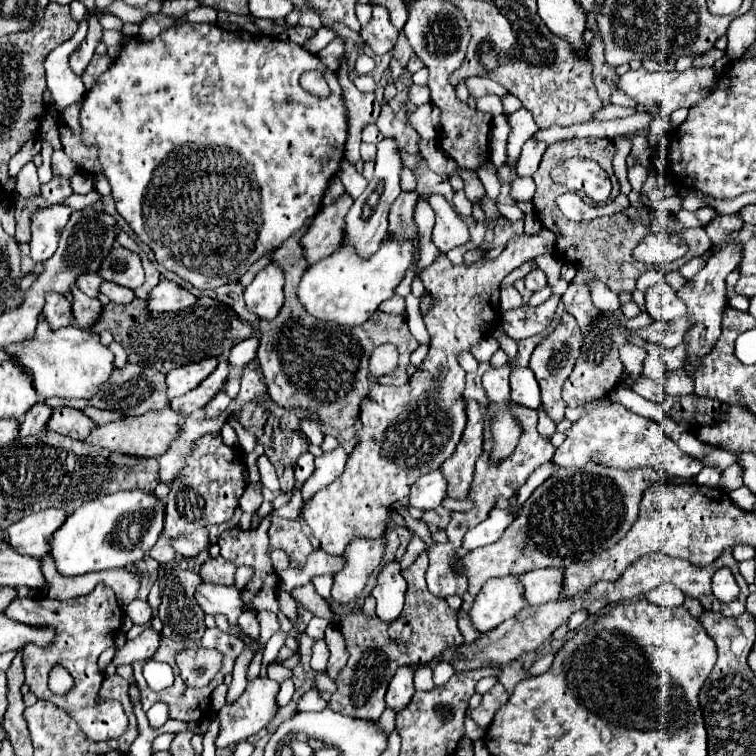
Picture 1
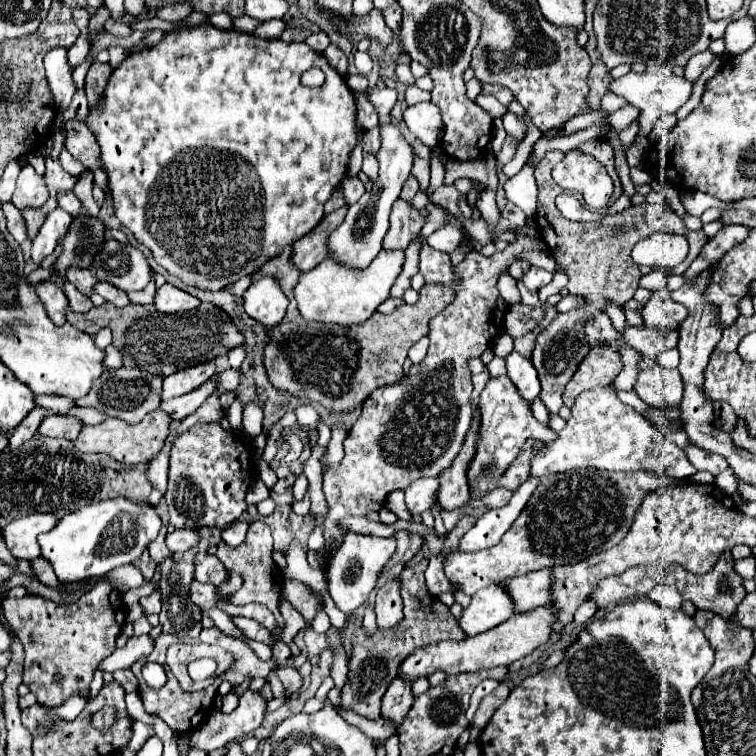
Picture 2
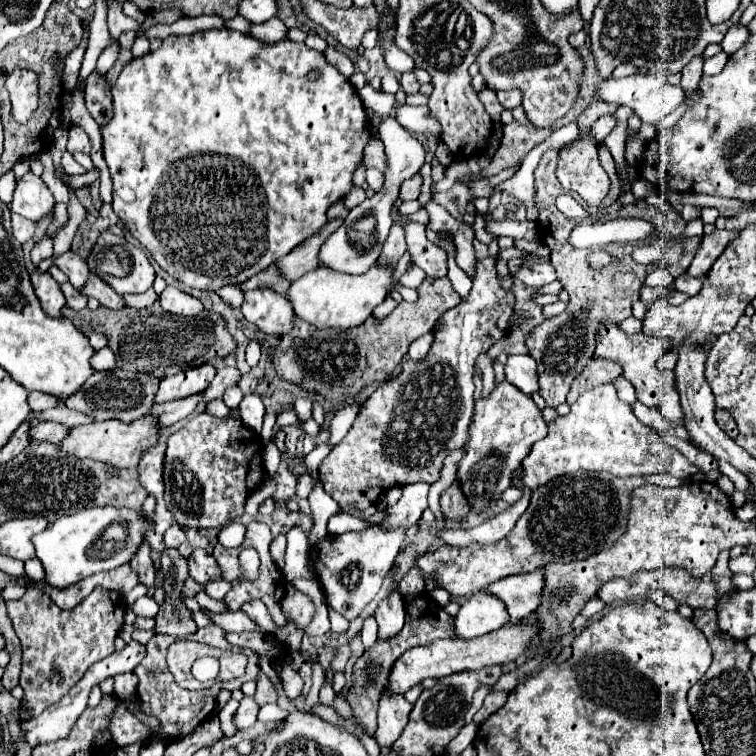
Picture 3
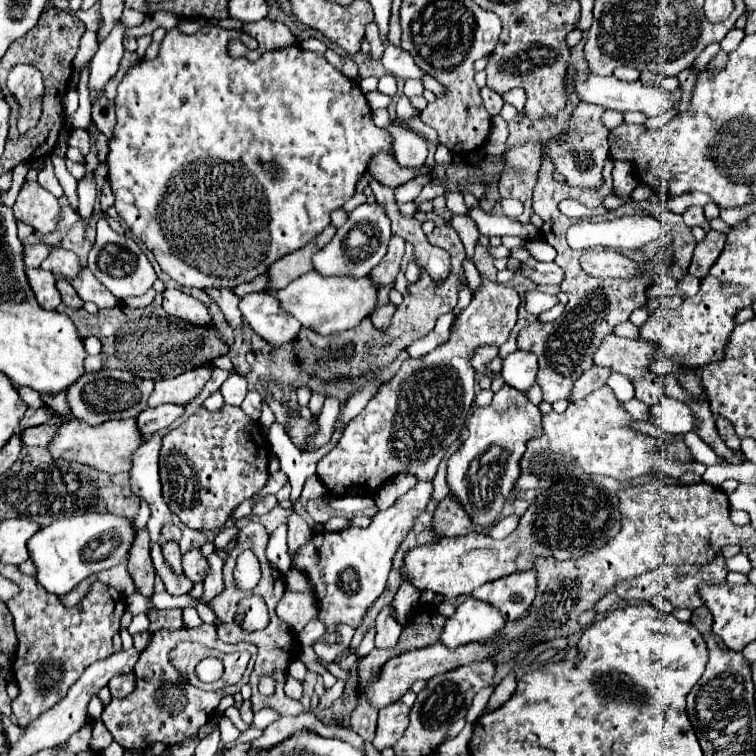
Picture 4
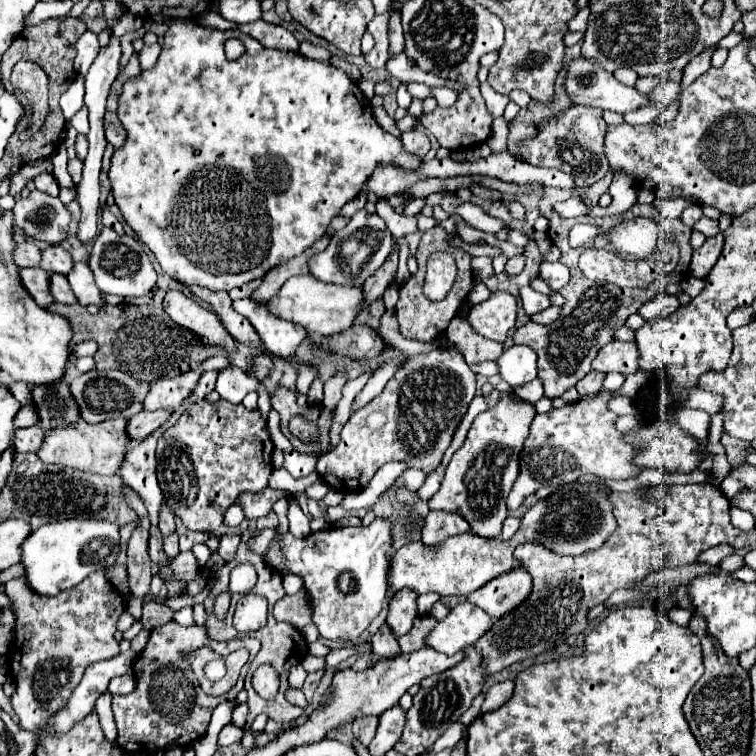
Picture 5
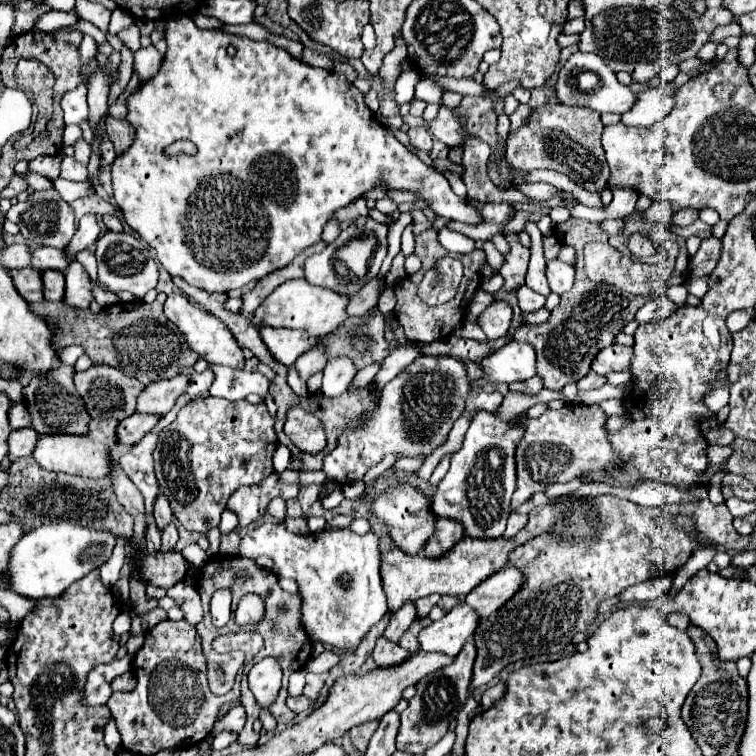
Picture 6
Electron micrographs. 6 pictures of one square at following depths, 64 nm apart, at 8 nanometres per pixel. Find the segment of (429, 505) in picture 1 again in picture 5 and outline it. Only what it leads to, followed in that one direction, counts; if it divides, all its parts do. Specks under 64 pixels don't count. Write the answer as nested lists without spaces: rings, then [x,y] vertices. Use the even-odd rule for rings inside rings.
[[[438,466],[424,482],[424,486],[420,488],[420,498],[430,498],[434,492],[438,492],[440,484],[442,484],[442,478],[444,478],[444,466]],[[376,518],[368,528],[330,528],[312,532],[306,538],[294,538],[290,532],[278,534],[276,528],[262,528],[256,532],[254,540],[248,540],[248,548],[265,555],[272,542],[278,542],[284,556],[279,572],[302,578],[312,608],[312,622],[316,624],[320,638],[350,644],[380,614],[388,580],[386,552],[392,544],[388,520]]]

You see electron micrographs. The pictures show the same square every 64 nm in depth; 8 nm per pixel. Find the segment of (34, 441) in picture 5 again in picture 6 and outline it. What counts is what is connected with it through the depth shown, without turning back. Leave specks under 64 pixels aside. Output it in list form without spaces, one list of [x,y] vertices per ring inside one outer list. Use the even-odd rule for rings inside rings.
[[[32,428],[12,430],[12,434],[8,436],[8,460],[14,462],[18,458],[30,456],[36,448],[36,440],[38,440],[38,434]]]

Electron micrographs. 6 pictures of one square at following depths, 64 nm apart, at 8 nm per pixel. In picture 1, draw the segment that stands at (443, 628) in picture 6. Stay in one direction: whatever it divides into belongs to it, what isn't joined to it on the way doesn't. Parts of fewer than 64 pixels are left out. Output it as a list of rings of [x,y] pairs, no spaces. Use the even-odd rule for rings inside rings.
[[[512,576],[488,580],[478,592],[468,612],[470,622],[478,632],[496,628],[496,624],[502,624],[524,608],[524,598],[520,596],[520,584],[516,584],[516,580],[518,578]]]

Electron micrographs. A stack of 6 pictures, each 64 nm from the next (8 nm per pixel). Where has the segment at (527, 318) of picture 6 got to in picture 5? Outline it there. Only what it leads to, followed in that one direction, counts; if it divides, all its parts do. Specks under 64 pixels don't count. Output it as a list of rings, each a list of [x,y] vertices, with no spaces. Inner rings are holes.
[[[550,306],[548,310],[530,316],[530,320],[532,320],[532,322],[538,322],[538,324],[550,324],[552,320],[556,320],[556,316],[558,316],[558,308],[556,308],[556,306]]]

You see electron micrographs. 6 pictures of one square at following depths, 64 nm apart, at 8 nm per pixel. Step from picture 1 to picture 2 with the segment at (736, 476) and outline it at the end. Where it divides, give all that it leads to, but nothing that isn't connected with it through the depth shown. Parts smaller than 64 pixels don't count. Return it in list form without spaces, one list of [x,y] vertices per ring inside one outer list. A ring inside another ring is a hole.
[[[722,472],[718,474],[718,480],[716,480],[716,486],[720,490],[724,490],[728,496],[732,496],[736,492],[736,478],[732,472]]]

